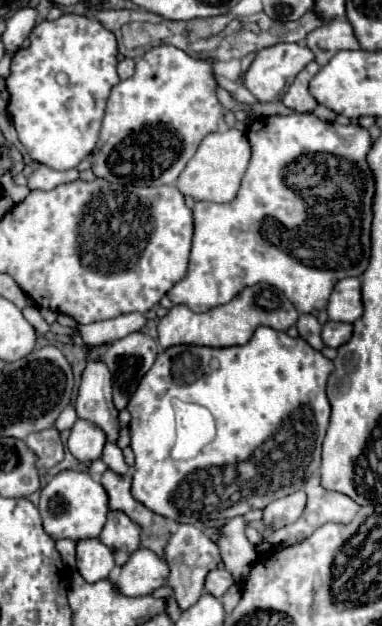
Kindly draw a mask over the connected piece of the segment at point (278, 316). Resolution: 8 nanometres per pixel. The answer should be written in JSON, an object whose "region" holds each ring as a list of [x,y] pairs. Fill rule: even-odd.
{"region":[[[255,284],[255,286],[245,288],[241,294],[237,294],[231,302],[217,306],[209,312],[203,312],[203,314],[191,312],[187,306],[177,304],[167,312],[165,318],[159,320],[157,332],[159,332],[159,342],[163,348],[175,346],[175,344],[241,346],[251,340],[257,326],[269,326],[273,330],[287,330],[297,322],[297,318],[299,318],[299,312],[279,288],[271,284]]]}

